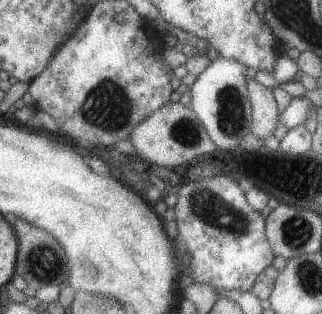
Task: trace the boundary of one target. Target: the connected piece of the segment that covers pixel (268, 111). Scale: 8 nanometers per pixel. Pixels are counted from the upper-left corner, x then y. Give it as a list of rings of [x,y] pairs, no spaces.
[[[254,78],[247,81],[249,100],[253,105],[253,134],[263,143],[278,127],[279,114],[273,89],[260,84]]]

